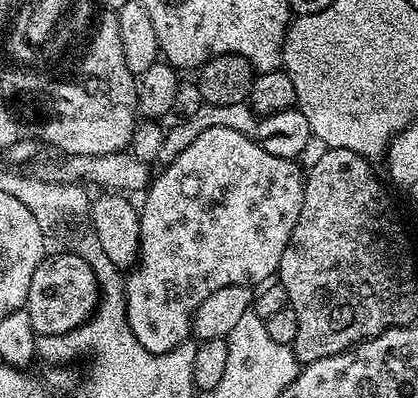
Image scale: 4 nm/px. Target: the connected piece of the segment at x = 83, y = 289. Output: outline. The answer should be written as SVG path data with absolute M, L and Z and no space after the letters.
M73 251L47 254L37 265L24 306L37 336L66 334L80 326L97 308L100 290L95 272Z

